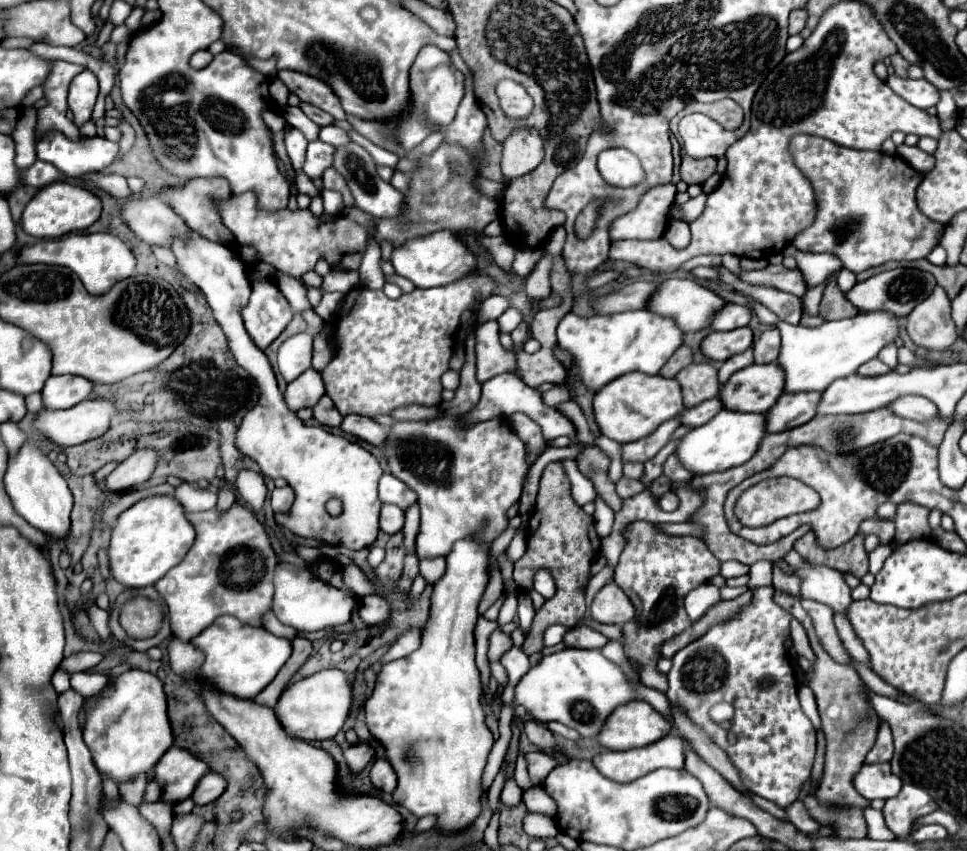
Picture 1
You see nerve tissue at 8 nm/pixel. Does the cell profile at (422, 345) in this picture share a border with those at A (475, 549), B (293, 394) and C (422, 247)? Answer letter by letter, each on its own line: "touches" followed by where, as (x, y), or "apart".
A: apart
B: touches (323, 383)
C: touches (447, 283)

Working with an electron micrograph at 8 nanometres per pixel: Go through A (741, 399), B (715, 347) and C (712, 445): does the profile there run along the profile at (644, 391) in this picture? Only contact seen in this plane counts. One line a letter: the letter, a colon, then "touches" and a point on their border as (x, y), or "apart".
A: apart
B: apart
C: apart

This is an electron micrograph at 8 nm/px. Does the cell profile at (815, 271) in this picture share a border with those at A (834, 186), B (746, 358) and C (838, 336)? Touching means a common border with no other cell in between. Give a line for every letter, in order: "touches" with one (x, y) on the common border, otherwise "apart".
A: touches (818, 252)
B: apart
C: apart

